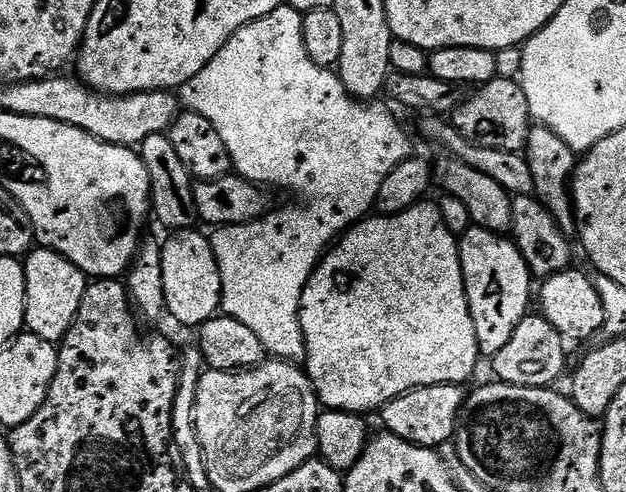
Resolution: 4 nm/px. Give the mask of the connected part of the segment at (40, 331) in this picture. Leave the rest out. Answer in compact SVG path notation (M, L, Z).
M35 248L26 255L23 262L25 272L25 312L23 320L30 333L41 336L41 340L62 343L69 332L81 300L89 285L88 275L78 270L65 256L55 250Z

